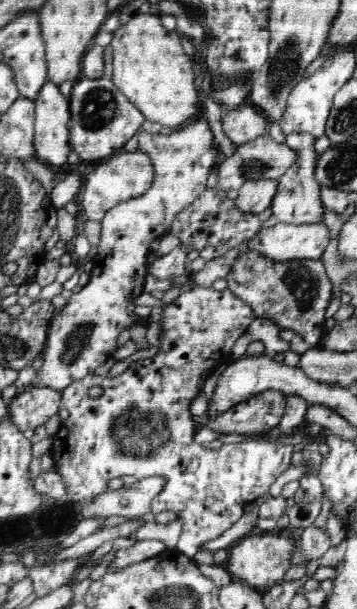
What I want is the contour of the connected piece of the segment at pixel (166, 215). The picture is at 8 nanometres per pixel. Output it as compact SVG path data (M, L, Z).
M204 108L193 120L189 120L179 129L168 130L167 133L149 133L139 129L137 133L138 148L149 155L154 168L154 179L149 190L137 198L121 202L108 210L103 217L101 242L98 253L94 257L94 268L89 277L84 278L83 289L69 298L63 310L56 313L49 324L45 348L41 354L43 366L37 372L31 385L17 385L17 393L29 387L47 387L62 391L73 382L86 378L94 373L98 366L103 365L117 349L117 336L123 330L130 329L134 318L129 316L127 306L130 301L144 292L145 278L148 275L148 254L150 245L156 240L169 234L176 214L193 202L203 190L207 189L207 176L211 168L217 167L219 162L219 147L213 139Z

